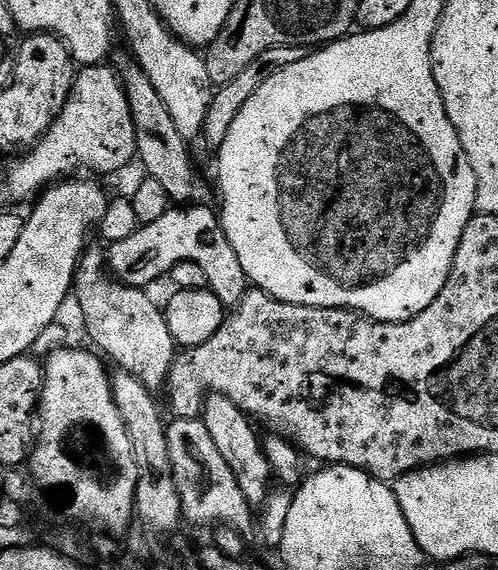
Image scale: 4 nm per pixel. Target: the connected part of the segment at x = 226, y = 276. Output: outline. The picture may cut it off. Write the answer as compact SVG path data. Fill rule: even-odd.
M192 206L169 207L162 218L149 224L139 225L130 238L114 242L106 248L106 268L115 279L131 288L147 289L147 284L169 275L173 264L194 262L206 274L208 288L222 301L225 309L231 310L239 304L245 292L249 291L248 275L226 238L220 217L208 208L188 208Z

